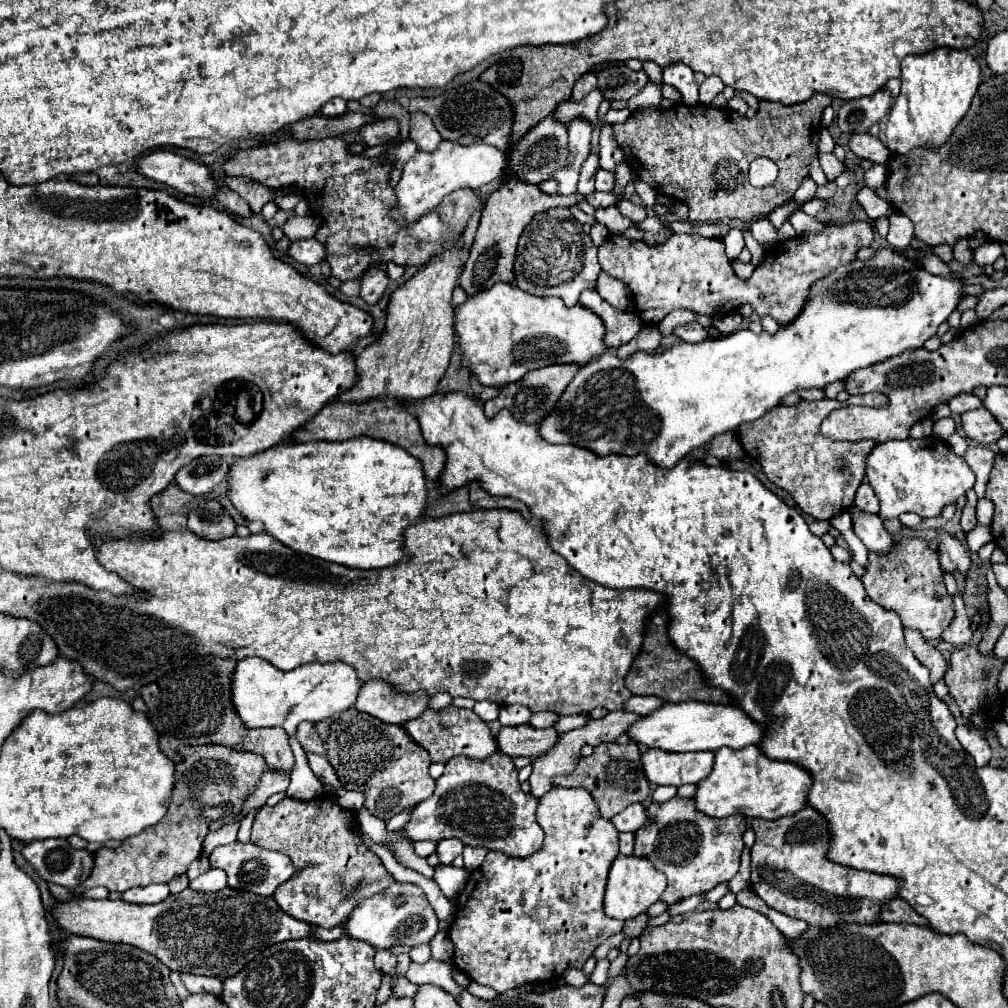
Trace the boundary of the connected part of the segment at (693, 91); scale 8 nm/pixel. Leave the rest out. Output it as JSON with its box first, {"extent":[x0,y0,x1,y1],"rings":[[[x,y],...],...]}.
{"extent":[663,63,699,105],"rings":[[[677,63],[677,65],[667,65],[663,69],[663,83],[669,83],[673,87],[677,87],[683,95],[683,101],[687,105],[695,105],[699,99],[697,99],[697,89],[699,85],[695,83],[693,79],[693,71],[683,65],[683,63]]]}

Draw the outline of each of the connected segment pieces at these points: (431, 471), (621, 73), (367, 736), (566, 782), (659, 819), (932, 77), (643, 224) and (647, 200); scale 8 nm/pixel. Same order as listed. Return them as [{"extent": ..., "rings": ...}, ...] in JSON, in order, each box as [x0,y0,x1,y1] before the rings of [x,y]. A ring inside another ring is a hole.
[{"extent":[293,401,445,481],"rings":[[[331,401],[327,403],[313,419],[309,419],[301,429],[293,433],[297,441],[345,441],[357,435],[367,435],[373,439],[389,441],[393,445],[403,447],[407,453],[417,457],[423,463],[425,477],[431,481],[439,481],[443,467],[445,467],[445,451],[441,445],[427,445],[421,435],[421,427],[417,417],[409,411],[407,401],[369,401],[369,403],[341,403],[341,401]]]},{"extent":[597,63,649,101],"rings":[[[623,63],[607,65],[597,75],[599,75],[599,89],[603,91],[605,99],[629,101],[633,95],[637,95],[649,83],[649,77],[643,69],[633,71],[633,69],[625,67]]]},{"extent":[325,707,435,819],"rings":[[[355,707],[331,721],[325,747],[327,759],[343,787],[361,791],[367,799],[365,807],[381,819],[391,819],[401,809],[415,807],[435,791],[435,779],[429,775],[429,753],[413,743],[403,727],[387,725]]]},{"extent":[553,743,651,819],"rings":[[[601,743],[601,745],[593,747],[593,753],[589,757],[579,759],[575,773],[571,773],[567,777],[553,779],[553,785],[585,787],[593,795],[593,799],[599,807],[599,813],[605,819],[611,819],[613,815],[621,813],[631,803],[645,801],[651,793],[651,783],[647,781],[645,771],[641,769],[641,751],[635,743],[629,743],[629,745]]]},{"extent":[635,797,747,903],"rings":[[[673,797],[667,803],[651,803],[647,807],[647,823],[635,833],[635,855],[647,857],[657,871],[669,879],[661,899],[665,903],[679,903],[695,893],[707,893],[717,883],[727,883],[739,869],[743,851],[743,833],[747,821],[741,815],[715,819],[701,813],[693,799]]]},{"extent":[887,47,979,155],"rings":[[[941,47],[925,55],[905,57],[901,61],[901,93],[887,117],[887,149],[905,155],[915,147],[937,147],[945,143],[969,111],[979,85],[979,63],[967,51]]]},{"extent":[636,216,668,233],"rings":[[[657,216],[646,217],[643,221],[636,223],[636,225],[640,230],[654,233],[668,229],[667,225],[664,225],[664,222],[662,222]]]},{"extent":[635,180,656,208],"rings":[[[639,180],[635,183],[635,191],[643,201],[643,205],[652,208],[656,203],[656,191],[645,182]]]}]

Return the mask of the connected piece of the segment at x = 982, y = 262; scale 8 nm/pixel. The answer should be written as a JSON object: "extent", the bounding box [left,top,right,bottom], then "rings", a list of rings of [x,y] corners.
{"extent":[971,241,1003,269],"rings":[[[989,241],[983,243],[981,247],[973,249],[971,253],[973,253],[973,261],[975,261],[975,265],[977,265],[979,269],[983,269],[983,267],[987,267],[987,265],[992,265],[993,261],[995,261],[999,255],[1003,255],[1001,247],[999,247],[997,243],[989,243]]]}

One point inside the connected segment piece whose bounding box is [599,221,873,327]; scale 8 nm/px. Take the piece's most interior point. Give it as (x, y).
(687, 271)

